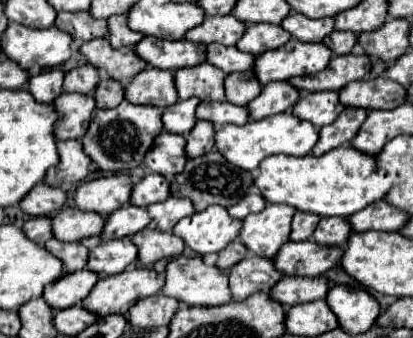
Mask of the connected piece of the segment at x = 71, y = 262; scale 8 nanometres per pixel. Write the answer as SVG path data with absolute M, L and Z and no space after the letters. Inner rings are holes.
M53 238L45 244L45 248L49 252L53 252L53 256L63 260L65 272L77 272L77 270L83 270L87 266L89 250L81 242L61 242L61 240Z

